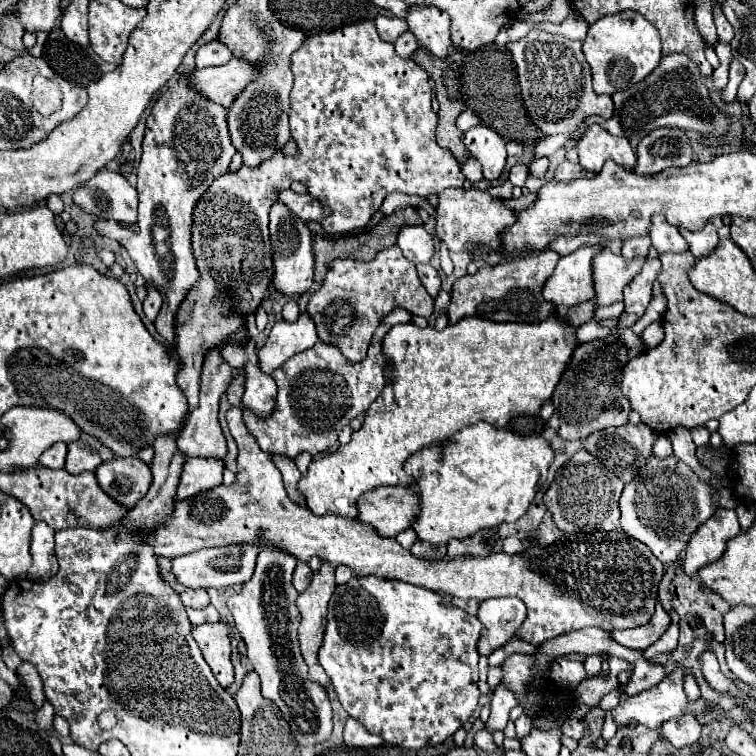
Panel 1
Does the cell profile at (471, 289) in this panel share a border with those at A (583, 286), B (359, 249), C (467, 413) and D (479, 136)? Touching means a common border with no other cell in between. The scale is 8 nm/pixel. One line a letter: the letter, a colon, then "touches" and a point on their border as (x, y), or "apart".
A: touches (545, 281)
B: apart
C: touches (503, 321)
D: apart

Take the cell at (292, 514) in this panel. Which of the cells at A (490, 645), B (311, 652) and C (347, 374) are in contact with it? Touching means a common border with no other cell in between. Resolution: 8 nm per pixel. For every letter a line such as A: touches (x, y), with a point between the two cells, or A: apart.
A: touches (515, 597)
B: touches (328, 562)
C: touches (251, 434)

